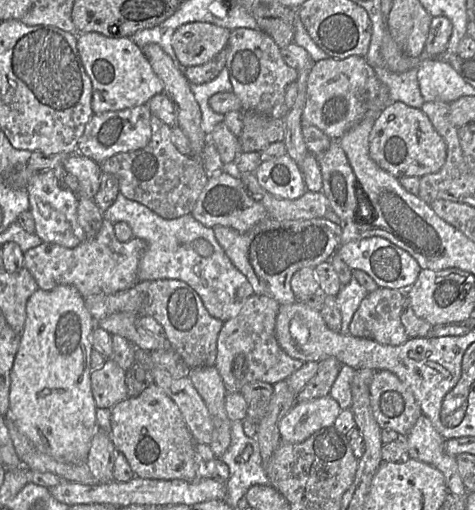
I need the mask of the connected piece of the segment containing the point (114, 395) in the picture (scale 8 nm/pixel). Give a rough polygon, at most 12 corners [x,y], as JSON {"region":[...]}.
{"region":[[112,359],[90,374],[97,408],[128,397],[125,371]]}

